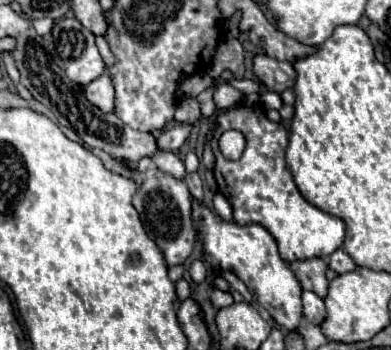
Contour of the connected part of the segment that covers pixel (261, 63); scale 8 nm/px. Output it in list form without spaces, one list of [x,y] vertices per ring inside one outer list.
[[[255,56],[253,58],[253,70],[261,84],[265,84],[273,92],[283,92],[287,88],[293,88],[293,80],[279,68],[277,60],[271,60],[267,56]]]

